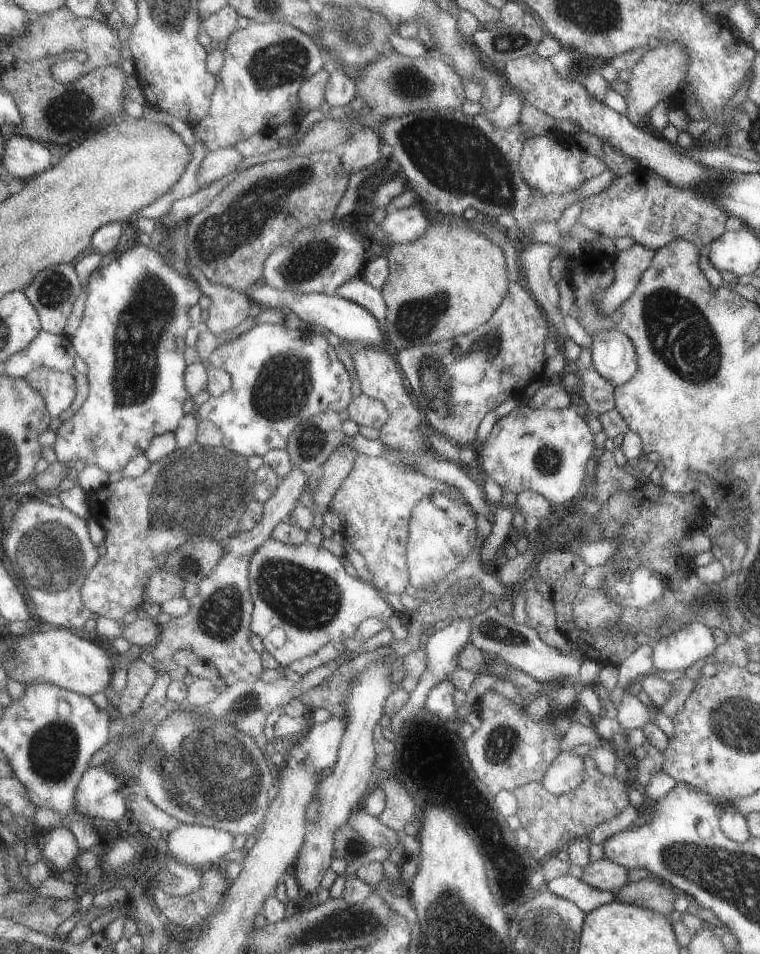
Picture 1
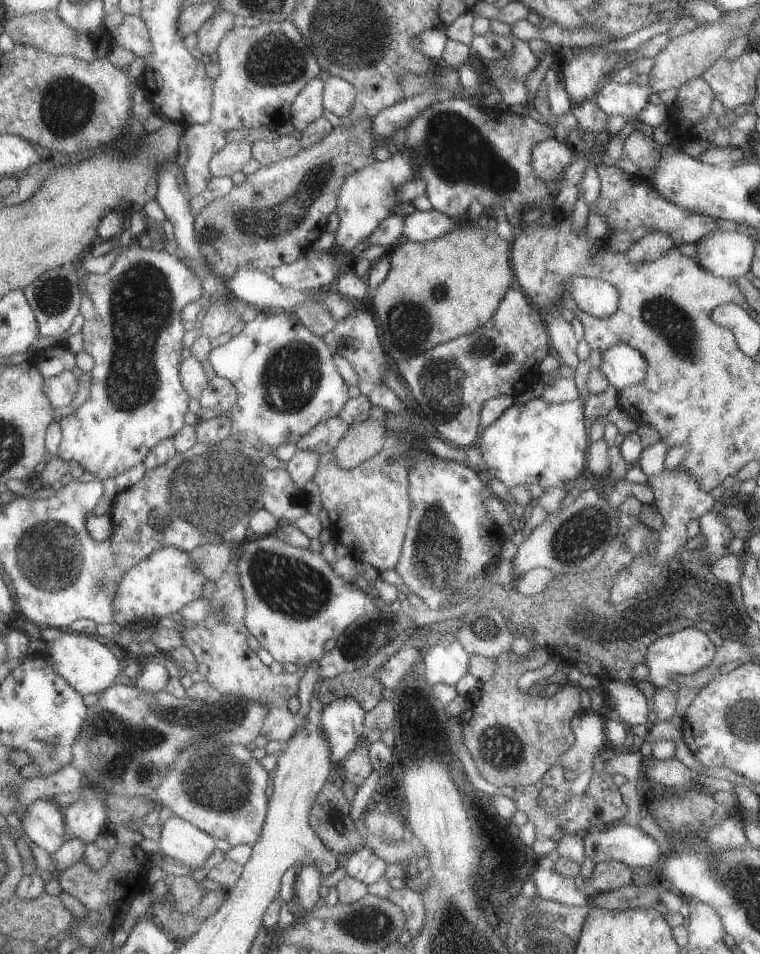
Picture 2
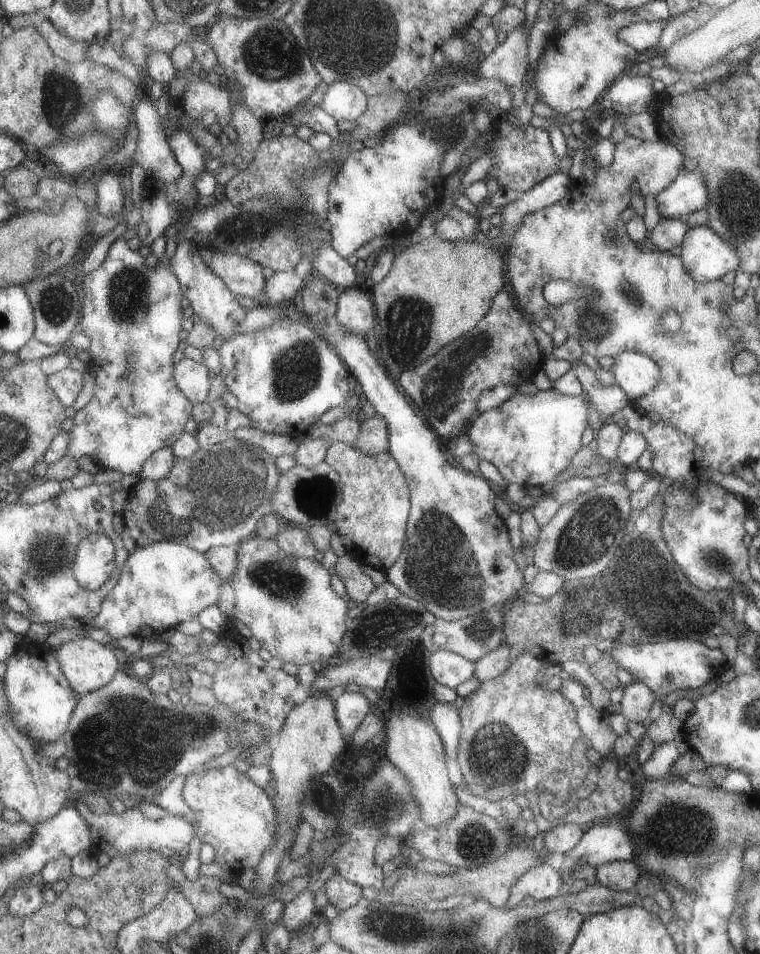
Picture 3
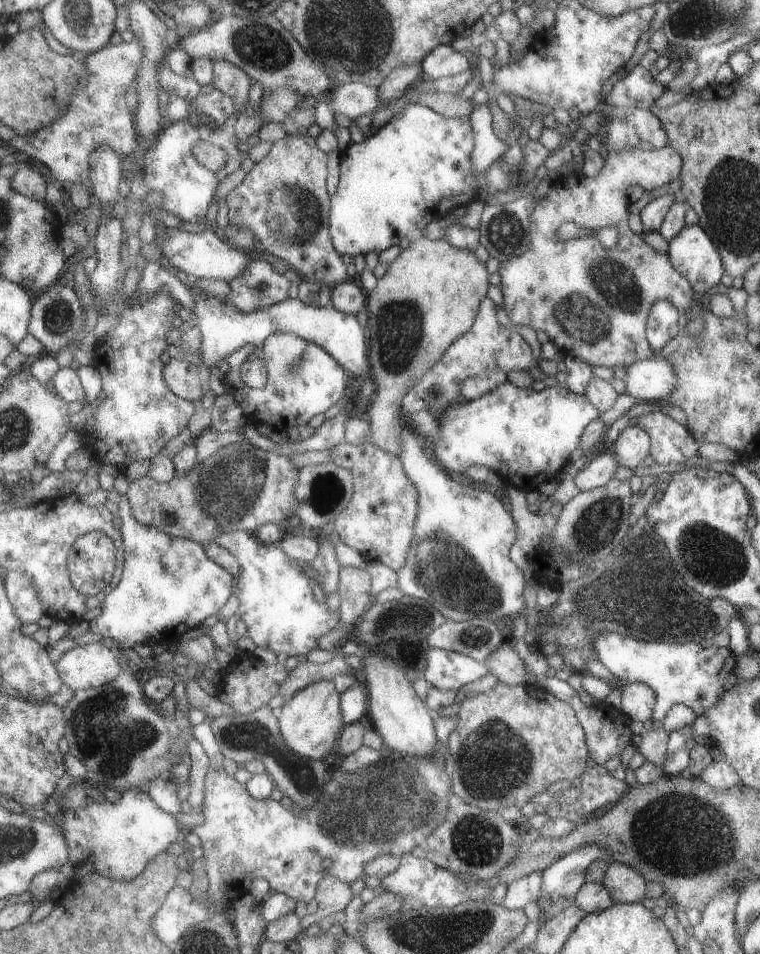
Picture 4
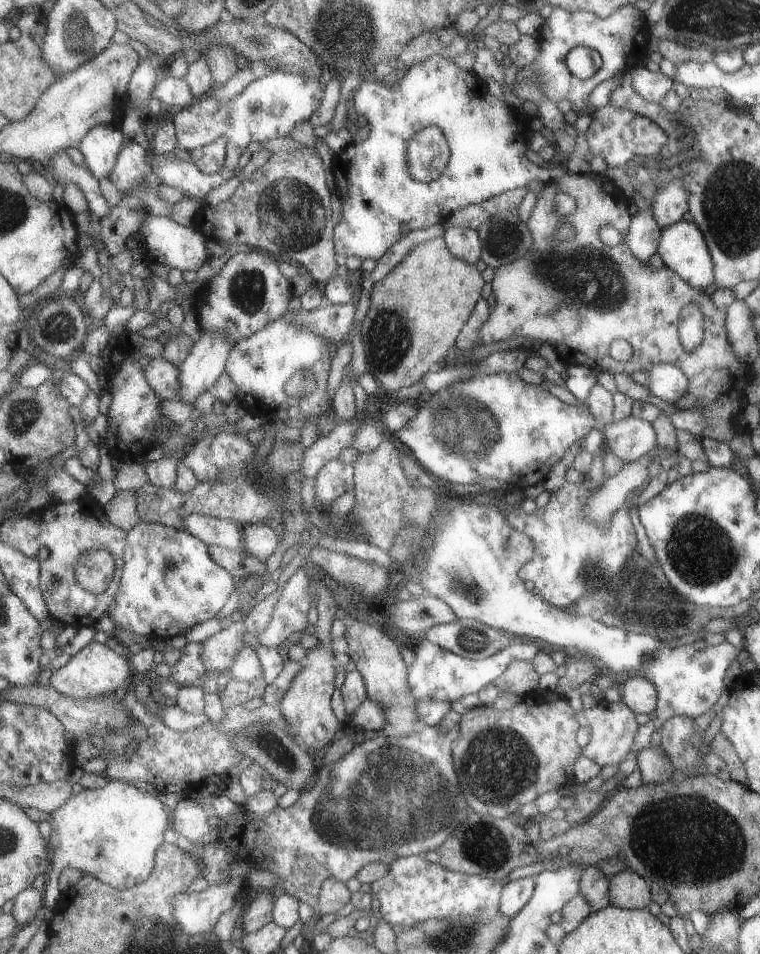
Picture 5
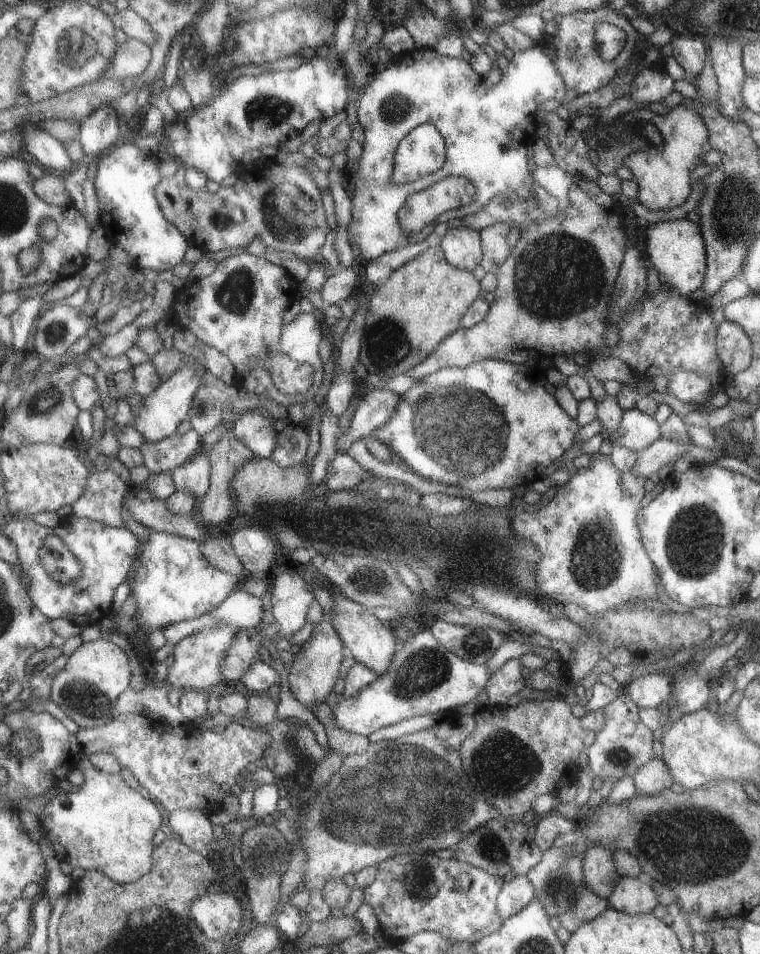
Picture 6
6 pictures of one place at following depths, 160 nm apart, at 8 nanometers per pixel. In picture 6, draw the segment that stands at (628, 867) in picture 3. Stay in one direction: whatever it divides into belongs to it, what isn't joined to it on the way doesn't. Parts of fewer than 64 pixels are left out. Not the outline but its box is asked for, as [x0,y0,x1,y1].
[606,877,658,915]

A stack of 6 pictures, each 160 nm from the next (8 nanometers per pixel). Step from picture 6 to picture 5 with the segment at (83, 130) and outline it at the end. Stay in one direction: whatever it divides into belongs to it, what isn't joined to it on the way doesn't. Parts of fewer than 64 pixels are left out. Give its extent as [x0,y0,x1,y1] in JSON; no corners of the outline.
[79,125,128,178]

